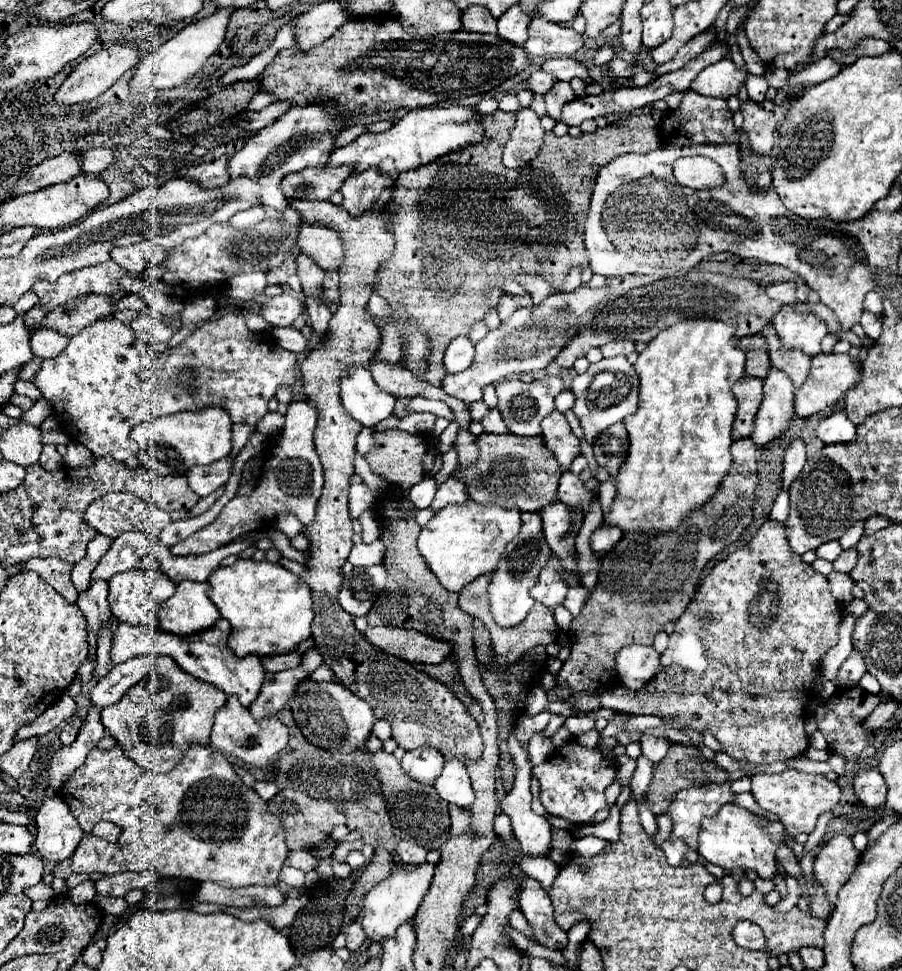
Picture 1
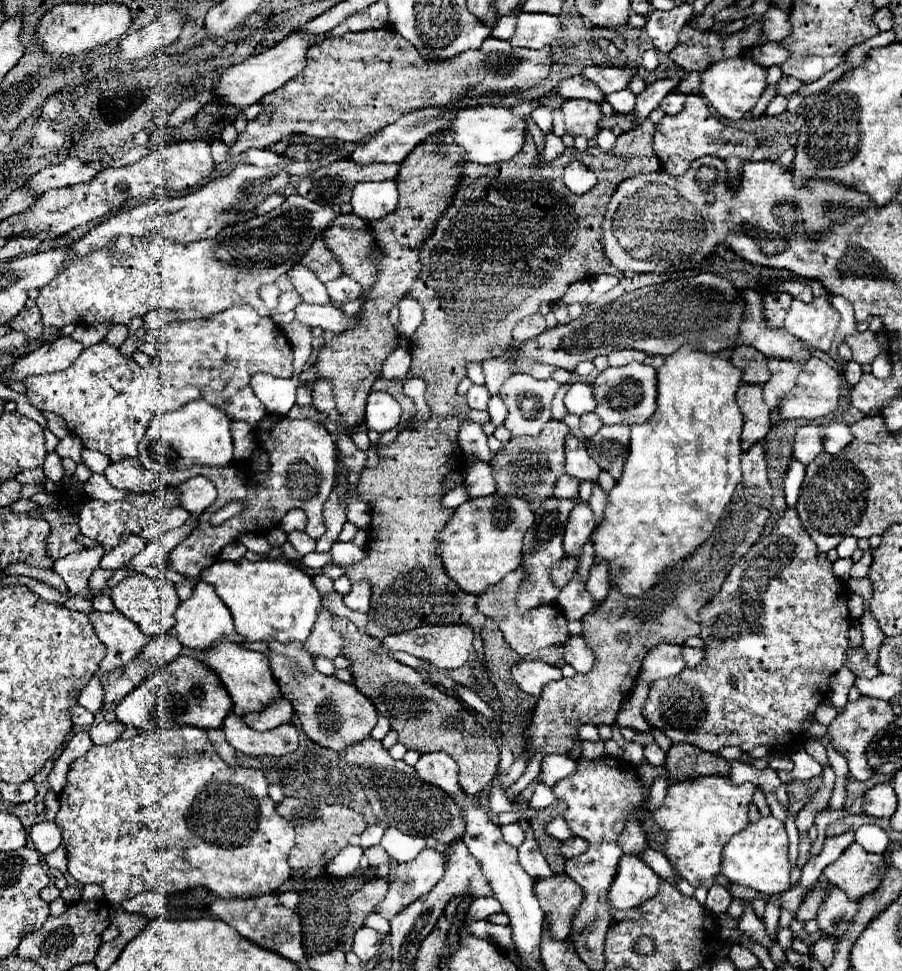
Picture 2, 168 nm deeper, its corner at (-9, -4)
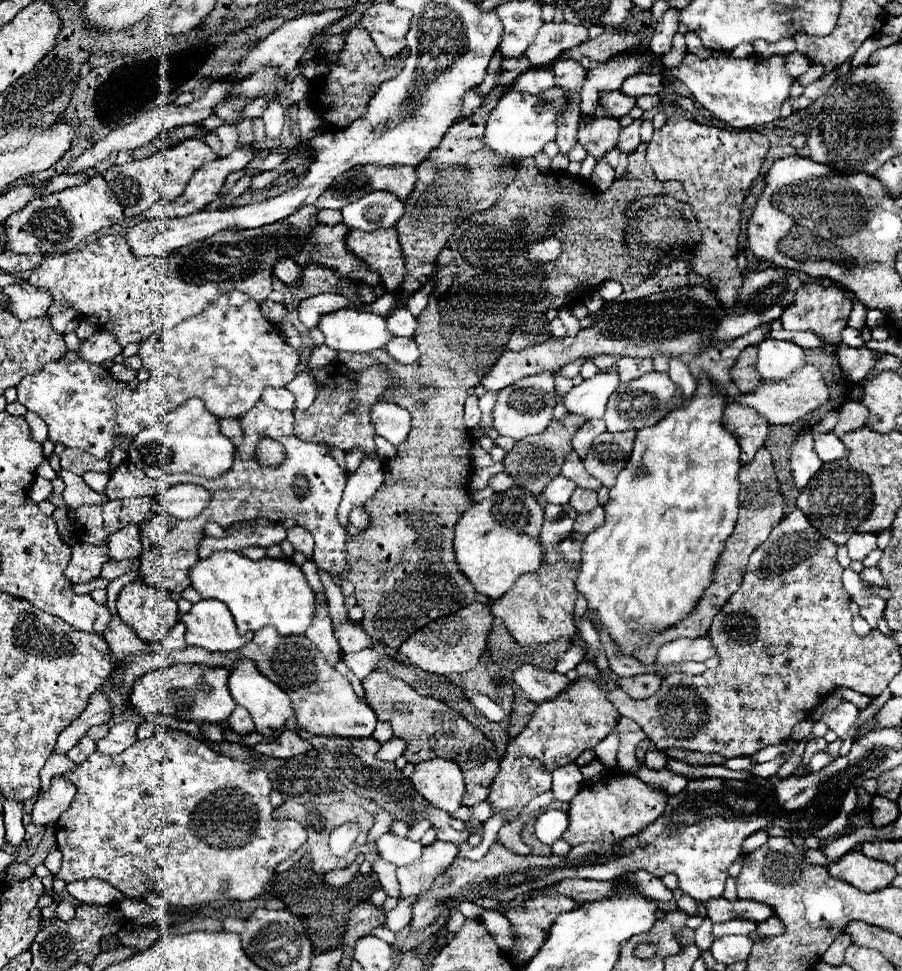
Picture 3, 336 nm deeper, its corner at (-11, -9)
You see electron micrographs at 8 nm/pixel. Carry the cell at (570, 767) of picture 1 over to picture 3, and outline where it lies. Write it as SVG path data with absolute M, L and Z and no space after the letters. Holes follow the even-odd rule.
M619 771L607 773L601 781L585 785L569 803L569 827L563 839L569 845L579 845L585 841L621 841L625 837L637 835L643 827L651 825L667 805L667 793L655 789L633 775Z

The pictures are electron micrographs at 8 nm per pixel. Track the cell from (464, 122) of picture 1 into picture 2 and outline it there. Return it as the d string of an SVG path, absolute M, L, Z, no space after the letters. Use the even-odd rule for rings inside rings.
M483 104L477 108L457 110L455 116L447 122L447 126L437 132L437 136L453 134L455 144L465 150L465 160L477 162L477 164L493 164L493 162L509 160L521 150L523 132L525 132L523 116L515 116L511 114L509 108L503 108L503 106Z

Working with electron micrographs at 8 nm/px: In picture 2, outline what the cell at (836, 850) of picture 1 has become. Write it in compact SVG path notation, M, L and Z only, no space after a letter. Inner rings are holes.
M853 842L833 864L823 870L823 876L841 888L849 900L857 902L861 896L879 886L883 870L885 860L881 854L865 852L857 842Z

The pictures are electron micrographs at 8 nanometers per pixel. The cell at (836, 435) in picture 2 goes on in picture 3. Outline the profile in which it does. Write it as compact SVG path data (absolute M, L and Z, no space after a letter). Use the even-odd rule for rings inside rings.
M821 433L821 435L815 435L815 453L825 463L835 461L843 457L845 445L839 441L839 437L835 437L835 433Z

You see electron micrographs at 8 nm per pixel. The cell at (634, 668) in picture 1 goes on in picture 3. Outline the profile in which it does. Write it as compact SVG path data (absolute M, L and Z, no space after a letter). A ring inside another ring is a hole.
M697 637L697 639L675 639L671 643L665 643L659 649L657 663L681 663L681 661L705 661L715 655L715 645L711 645L709 637Z

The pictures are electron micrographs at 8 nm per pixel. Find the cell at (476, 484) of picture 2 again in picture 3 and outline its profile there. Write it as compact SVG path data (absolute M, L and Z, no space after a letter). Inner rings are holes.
M497 473L491 477L491 487L495 491L507 491L513 485L513 479L509 473Z

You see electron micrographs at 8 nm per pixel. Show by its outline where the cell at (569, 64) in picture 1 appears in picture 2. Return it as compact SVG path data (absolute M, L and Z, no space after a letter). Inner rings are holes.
M585 66L581 70L581 76L583 78L589 78L593 84L597 84L601 88L601 92L611 94L611 92L617 92L617 90L623 90L627 88L629 80L633 78L627 70L623 68L615 68L615 66Z

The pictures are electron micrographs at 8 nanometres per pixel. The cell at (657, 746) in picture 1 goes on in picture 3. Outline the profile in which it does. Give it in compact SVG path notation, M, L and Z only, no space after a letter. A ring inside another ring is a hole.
M647 751L647 757L645 757L645 765L649 769L655 769L655 771L661 771L667 767L667 755L661 753L661 751Z

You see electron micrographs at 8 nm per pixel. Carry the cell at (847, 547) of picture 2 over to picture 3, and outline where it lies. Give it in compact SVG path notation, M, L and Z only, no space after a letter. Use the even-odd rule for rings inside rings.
M855 533L847 541L849 557L855 561L863 561L873 549L877 549L877 535L875 533Z

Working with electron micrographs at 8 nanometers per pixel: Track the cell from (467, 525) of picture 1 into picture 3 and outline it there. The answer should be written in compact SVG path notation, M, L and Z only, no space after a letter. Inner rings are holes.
M517 487L493 493L461 515L455 525L455 557L459 569L469 577L477 593L495 601L505 595L521 575L541 567L545 555L545 549L539 543L541 525L543 507L531 493Z

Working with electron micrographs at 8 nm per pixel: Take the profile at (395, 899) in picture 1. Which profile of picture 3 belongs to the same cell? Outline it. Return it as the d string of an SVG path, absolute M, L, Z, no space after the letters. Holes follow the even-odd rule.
M435 841L423 847L423 855L415 863L397 869L401 897L411 897L419 895L421 891L427 891L433 885L437 873L447 869L457 857L457 853L457 845L449 841Z

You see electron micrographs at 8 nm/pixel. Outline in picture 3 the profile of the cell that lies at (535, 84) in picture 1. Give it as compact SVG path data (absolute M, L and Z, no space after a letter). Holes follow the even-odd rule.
M621 91L603 93L601 97L603 97L603 99L601 99L603 109L605 109L611 117L615 117L615 119L619 119L619 117L627 115L627 113L635 107L635 103L637 103L637 99L635 99L635 97L627 97L627 95L625 95L625 93L621 93Z

